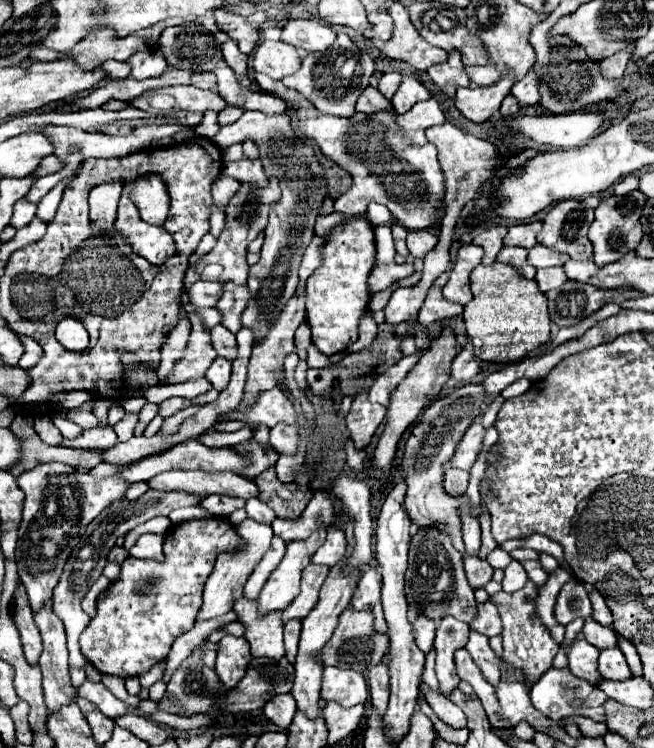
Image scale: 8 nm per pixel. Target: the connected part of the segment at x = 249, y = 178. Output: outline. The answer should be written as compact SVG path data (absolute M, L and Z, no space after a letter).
M241 159L241 161L235 161L235 163L225 163L223 175L235 177L239 183L249 183L253 187L265 187L269 183L265 173L263 173L259 159L255 159L255 161Z

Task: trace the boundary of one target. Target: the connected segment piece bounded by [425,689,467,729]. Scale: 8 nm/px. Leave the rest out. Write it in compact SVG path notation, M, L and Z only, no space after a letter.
M425 689L425 699L427 699L427 703L431 705L431 709L435 711L435 715L437 715L443 723L447 723L449 727L453 727L453 729L463 729L463 727L467 725L467 717L463 715L463 711L461 711L457 705L453 705L451 699L443 697L441 693L429 691L429 689Z

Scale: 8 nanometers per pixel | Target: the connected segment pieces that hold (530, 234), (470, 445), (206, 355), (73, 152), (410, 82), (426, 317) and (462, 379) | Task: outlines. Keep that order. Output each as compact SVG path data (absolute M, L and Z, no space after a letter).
M531 221L531 223L517 223L509 227L509 233L505 235L505 245L517 245L517 247L525 247L531 249L537 245L537 233L541 231L541 223L539 221Z
M475 421L467 433L461 437L457 449L455 449L455 455L451 459L451 467L453 469L463 469L463 471L469 471L471 465L475 463L479 451L481 451L481 445L483 445L483 435L485 435L485 429L479 421Z
M191 303L185 305L187 309L187 317L191 321L191 337L185 349L185 357L183 361L179 361L175 365L175 371L169 377L169 383L181 383L187 379L197 379L197 377L205 377L211 361L217 357L213 345L211 345L211 337L209 337L209 329L203 329L203 321L199 321L199 309Z
M163 123L163 125L141 125L141 127L135 127L133 133L129 135L123 135L123 137L111 137L111 135L99 135L99 133L87 133L87 131L79 131L75 127L45 127L43 133L55 143L55 155L59 159L63 159L65 167L53 175L47 175L47 177L41 177L39 181L35 181L35 185L31 187L31 191L27 193L27 199L31 203L39 203L49 191L51 187L55 187L59 181L67 179L77 165L81 165L85 159L89 157L125 157L127 153L137 153L137 151L143 151L149 147L149 143L157 141L157 139L163 139L163 137L171 137L175 135L177 131L185 131L185 129L191 129L191 127L185 127L185 125L171 125L171 123Z
M403 77L403 85L399 87L399 91L395 93L395 97L391 99L395 113L405 113L409 111L415 103L429 99L431 93L415 79L415 77Z
M435 281L433 287L427 293L427 299L419 311L419 323L421 325L431 325L435 321L441 319L451 319L463 313L461 305L455 305L451 301L447 301L441 293L441 281Z
M467 345L455 359L451 369L451 379L459 383L469 383L481 371L481 361L473 355L473 347Z

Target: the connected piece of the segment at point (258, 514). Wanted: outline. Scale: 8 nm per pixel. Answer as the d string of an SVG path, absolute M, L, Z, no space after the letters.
M249 499L249 501L247 501L247 505L245 505L245 509L247 509L249 517L251 517L251 519L255 519L255 521L271 523L271 521L275 519L273 509L271 509L271 507L267 507L267 505L265 505L263 501L259 501L259 499Z

